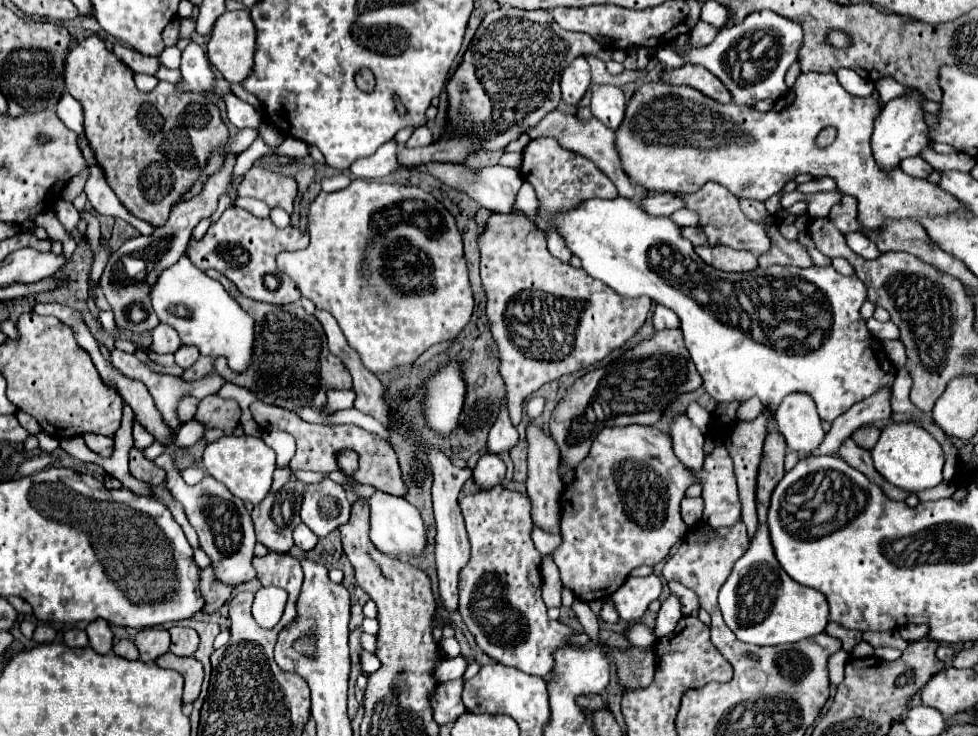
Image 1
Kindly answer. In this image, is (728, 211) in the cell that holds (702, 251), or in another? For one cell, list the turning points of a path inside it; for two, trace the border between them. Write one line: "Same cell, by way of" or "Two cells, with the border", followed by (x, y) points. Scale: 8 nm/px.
Two cells, with the border (707, 245), (724, 245), (729, 246), (730, 248), (734, 248), (734, 250), (747, 250), (748, 252), (757, 255)

